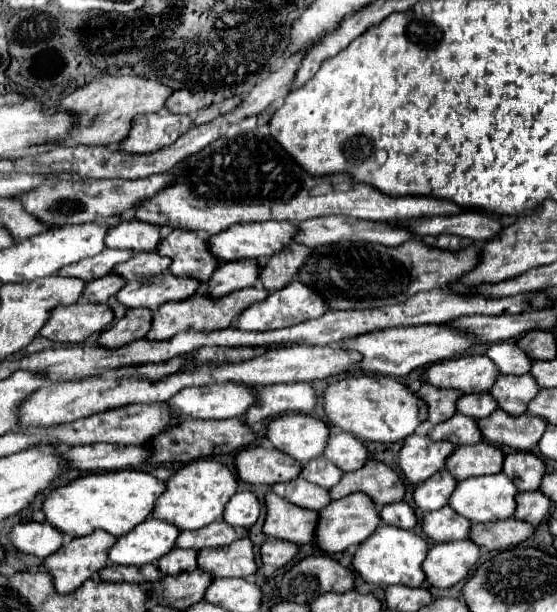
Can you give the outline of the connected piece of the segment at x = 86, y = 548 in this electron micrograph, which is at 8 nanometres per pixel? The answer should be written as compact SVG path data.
M95 530L89 536L81 536L81 538L69 540L63 546L63 550L59 550L59 554L51 554L51 558L45 558L45 566L47 566L49 574L53 576L57 592L69 594L69 592L77 590L85 580L93 578L101 568L105 568L107 562L109 562L107 554L109 554L109 550L111 550L111 546L115 542L117 542L115 536L111 536L111 534L103 532L103 530Z

